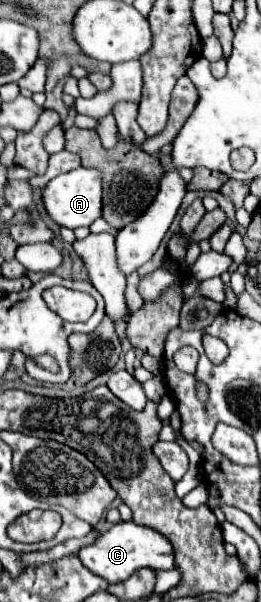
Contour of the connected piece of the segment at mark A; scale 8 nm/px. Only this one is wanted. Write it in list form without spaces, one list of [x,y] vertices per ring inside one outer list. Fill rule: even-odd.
[[[78,167],[74,171],[54,177],[44,187],[44,207],[48,215],[68,229],[90,227],[96,219],[102,217],[102,173],[94,167]]]

